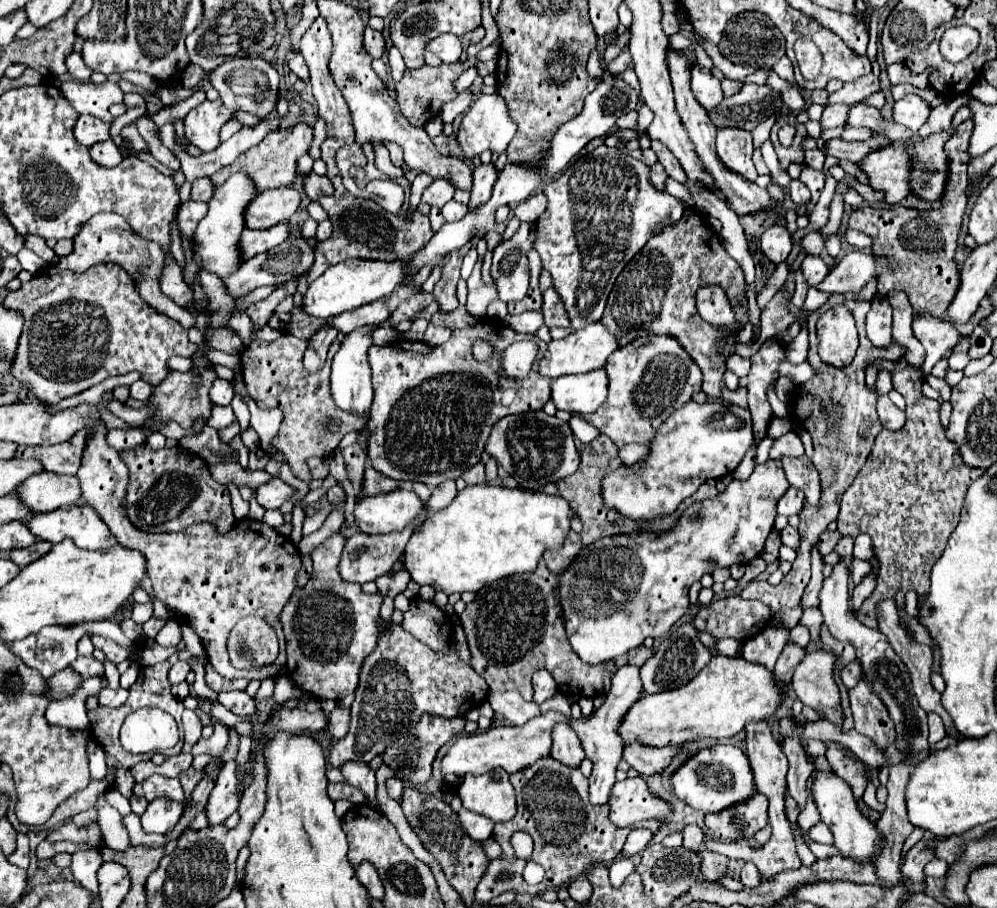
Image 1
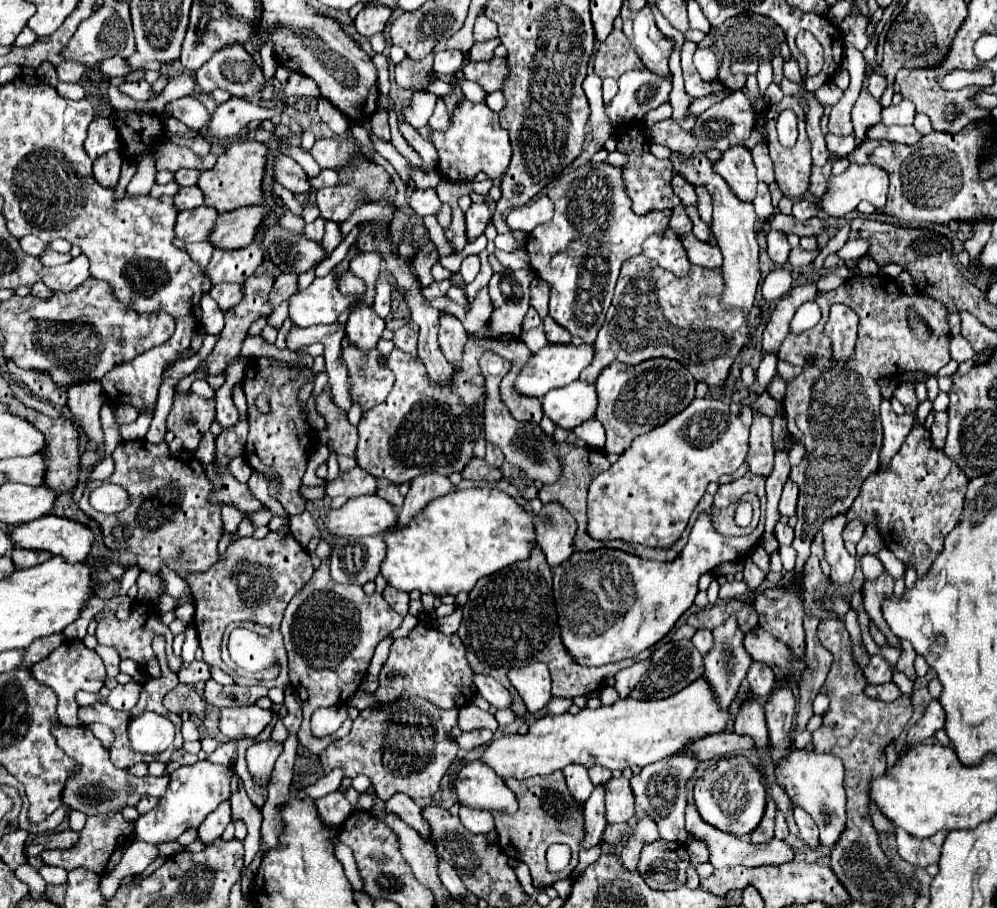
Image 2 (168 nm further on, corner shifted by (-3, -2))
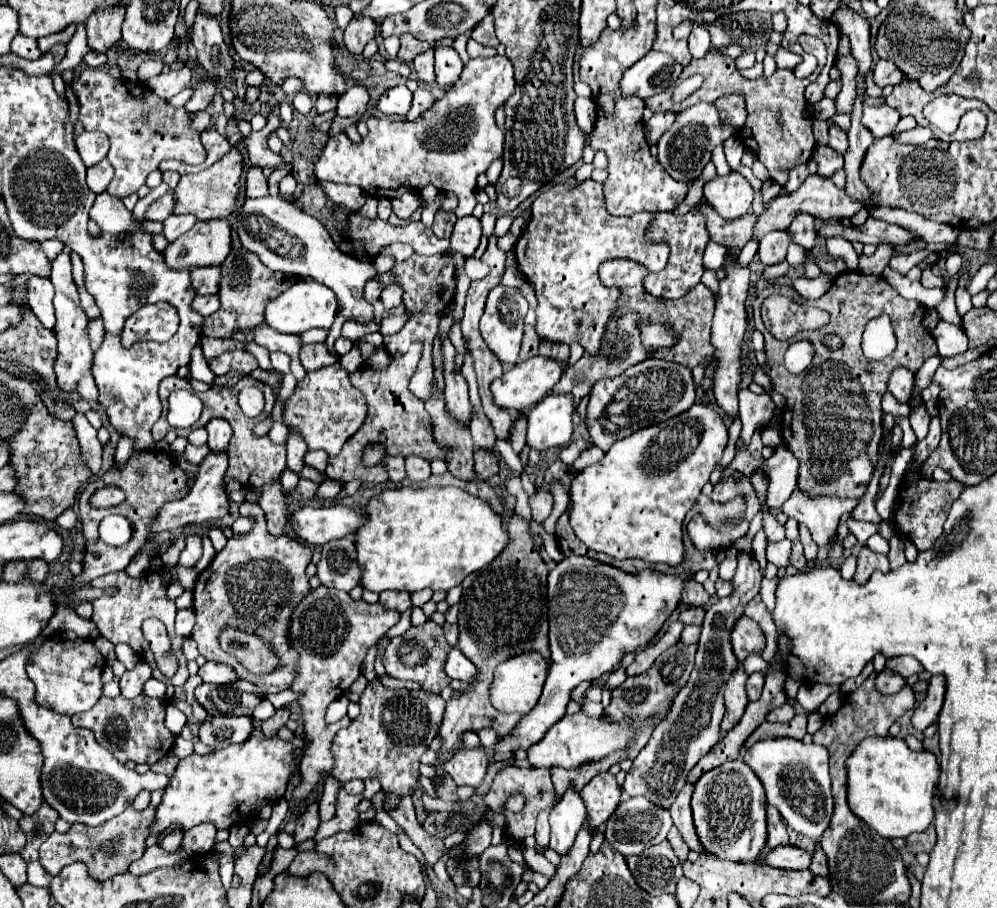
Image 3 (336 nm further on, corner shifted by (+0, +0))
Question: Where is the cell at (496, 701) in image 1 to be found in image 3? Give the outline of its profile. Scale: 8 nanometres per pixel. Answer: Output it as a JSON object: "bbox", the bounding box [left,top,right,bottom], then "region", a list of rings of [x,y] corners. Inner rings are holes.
{"bbox":[444,647,476,683],"region":[[[454,647],[452,653],[448,653],[448,659],[444,663],[444,673],[448,673],[450,679],[460,679],[466,683],[472,683],[476,677],[474,665],[460,653],[458,647]]]}

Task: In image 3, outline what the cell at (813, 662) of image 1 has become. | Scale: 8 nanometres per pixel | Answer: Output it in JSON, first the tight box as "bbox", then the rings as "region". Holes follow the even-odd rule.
{"bbox":[732,617,766,661],"region":[[[740,617],[736,621],[736,627],[732,629],[732,651],[738,661],[744,661],[748,653],[758,651],[762,653],[766,645],[766,637],[760,629],[760,625],[748,617]]]}

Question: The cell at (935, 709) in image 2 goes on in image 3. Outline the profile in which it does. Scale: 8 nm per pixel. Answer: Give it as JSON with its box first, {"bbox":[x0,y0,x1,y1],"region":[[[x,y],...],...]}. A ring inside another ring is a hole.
{"bbox":[912,675,946,731],"region":[[[932,675],[928,681],[928,691],[924,701],[914,709],[912,715],[912,725],[916,731],[924,731],[926,727],[934,725],[938,719],[938,713],[942,709],[942,701],[944,701],[944,693],[946,693],[946,681],[942,675]]]}

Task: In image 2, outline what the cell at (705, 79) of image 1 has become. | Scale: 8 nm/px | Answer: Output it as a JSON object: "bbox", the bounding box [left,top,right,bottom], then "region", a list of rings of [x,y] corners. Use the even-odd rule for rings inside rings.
{"bbox":[693,47,719,83],"region":[[[709,47],[705,49],[697,49],[695,55],[693,55],[693,61],[695,61],[695,67],[701,75],[701,79],[705,83],[715,83],[719,77],[719,63],[717,63],[717,57],[713,55],[713,51]]]}

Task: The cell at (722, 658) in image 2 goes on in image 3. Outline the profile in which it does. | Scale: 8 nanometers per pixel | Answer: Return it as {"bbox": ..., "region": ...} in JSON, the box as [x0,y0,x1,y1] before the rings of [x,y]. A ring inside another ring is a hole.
{"bbox":[622,551,762,807],"region":[[[738,551],[738,567],[732,577],[734,591],[726,599],[720,599],[714,605],[710,605],[710,609],[706,611],[698,641],[696,667],[690,675],[690,681],[682,691],[678,691],[670,715],[654,729],[648,745],[638,753],[638,757],[634,759],[634,767],[626,773],[622,789],[630,797],[642,795],[646,799],[652,799],[652,803],[660,807],[670,807],[680,789],[684,787],[692,767],[718,743],[720,721],[724,717],[724,685],[738,665],[738,659],[732,653],[730,633],[738,617],[742,617],[742,611],[748,605],[748,601],[758,595],[760,581],[762,573],[758,561],[752,557],[752,553]]]}

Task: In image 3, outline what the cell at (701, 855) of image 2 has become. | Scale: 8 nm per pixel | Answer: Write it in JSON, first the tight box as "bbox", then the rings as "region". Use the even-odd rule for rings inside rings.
{"bbox":[668,827,690,861],"region":[[[672,827],[670,831],[668,831],[668,843],[670,843],[670,847],[672,847],[672,851],[676,853],[676,857],[682,861],[682,859],[688,859],[688,853],[690,853],[690,849],[688,849],[688,845],[684,843],[684,839],[682,839],[682,835],[676,831],[676,827]]]}

